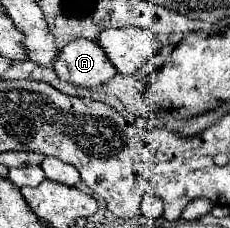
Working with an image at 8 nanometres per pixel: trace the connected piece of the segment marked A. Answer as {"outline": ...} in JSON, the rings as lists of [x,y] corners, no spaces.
{"outline":[[[73,40],[55,58],[55,72],[61,80],[73,82],[75,86],[95,88],[115,76],[115,68],[105,58],[107,54],[95,40]]]}

